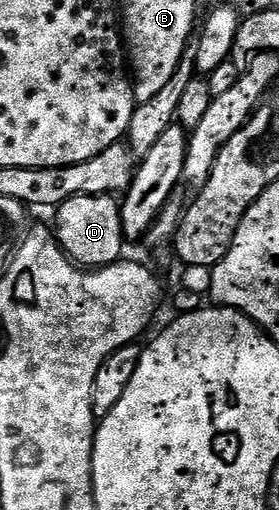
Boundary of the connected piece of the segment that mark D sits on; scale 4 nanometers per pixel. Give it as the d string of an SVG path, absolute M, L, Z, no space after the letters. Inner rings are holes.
M77 195L59 205L56 215L56 238L61 243L62 250L75 263L86 269L97 269L123 258L122 213L117 198L108 195Z

